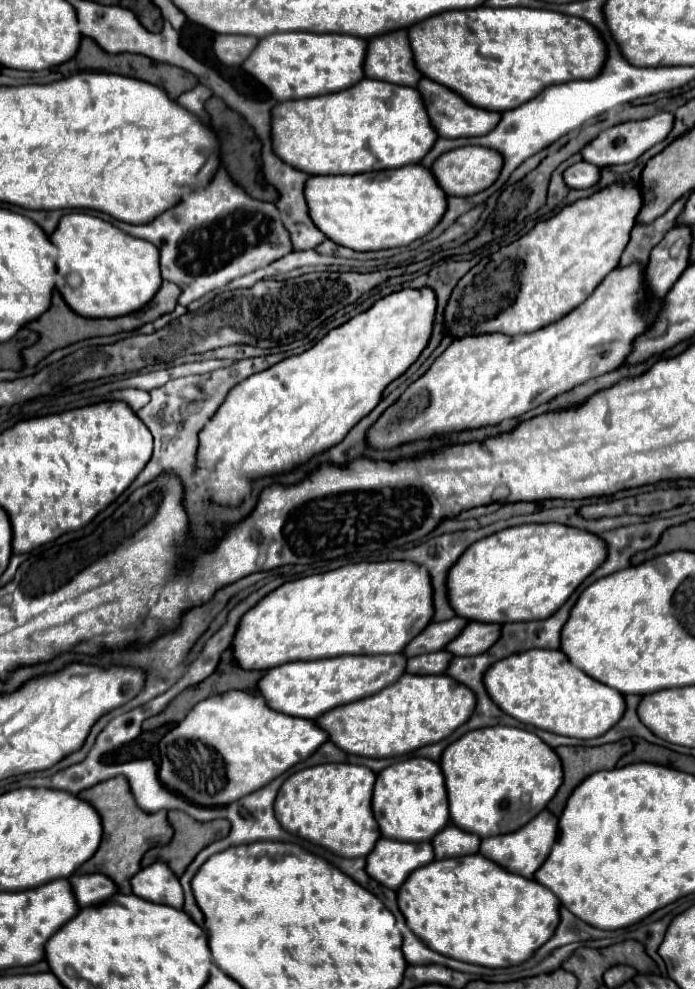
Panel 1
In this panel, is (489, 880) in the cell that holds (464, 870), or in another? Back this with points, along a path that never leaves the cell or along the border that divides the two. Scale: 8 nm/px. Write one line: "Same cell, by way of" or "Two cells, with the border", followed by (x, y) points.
Same cell, by way of (489, 882)

